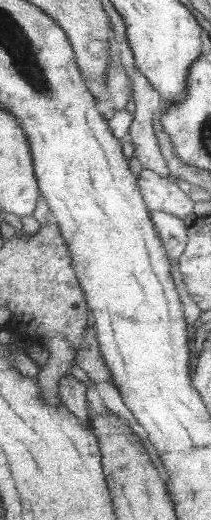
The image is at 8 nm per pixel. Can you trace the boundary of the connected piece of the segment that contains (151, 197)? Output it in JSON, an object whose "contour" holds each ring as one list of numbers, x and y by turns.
{"contour":[[145,168,138,177,144,199,151,210,165,211,180,219,186,219,194,213,195,201,175,184,175,179,162,177,159,173]]}

